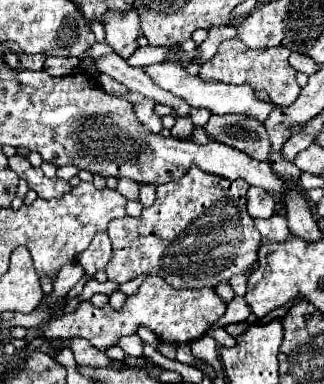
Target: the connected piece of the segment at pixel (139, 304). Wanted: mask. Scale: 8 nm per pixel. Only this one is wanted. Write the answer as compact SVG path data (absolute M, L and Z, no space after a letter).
M149 275L141 283L139 291L131 297L127 297L125 305L121 309L113 309L109 303L105 307L95 307L91 301L83 301L79 309L71 315L63 315L57 319L49 319L45 327L45 339L53 341L53 349L61 351L69 347L69 339L81 337L87 339L95 349L107 351L109 347L117 345L123 335L133 335L137 333L139 327L151 329L159 341L171 343L171 345L181 345L181 343L191 343L207 333L211 325L221 319L225 313L227 303L215 293L215 289L173 289L167 285L161 277Z

